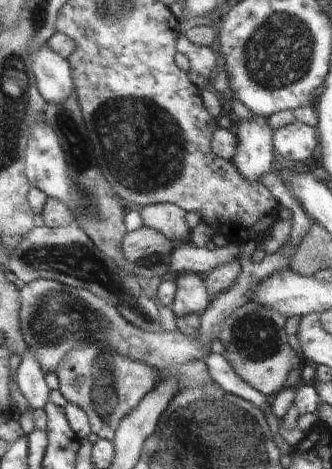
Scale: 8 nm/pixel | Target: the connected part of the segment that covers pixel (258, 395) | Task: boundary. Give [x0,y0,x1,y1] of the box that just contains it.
[203,352,270,409]

